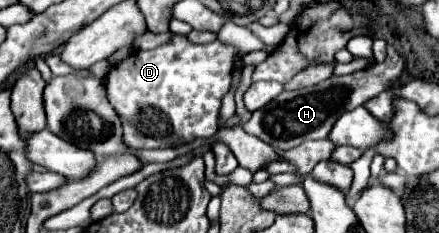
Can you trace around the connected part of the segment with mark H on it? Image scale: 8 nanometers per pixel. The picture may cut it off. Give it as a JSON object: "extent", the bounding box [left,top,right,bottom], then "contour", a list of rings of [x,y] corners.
{"extent":[245,46,405,150],"contour":[[[389,46],[387,58],[373,68],[359,70],[359,72],[353,72],[353,74],[341,76],[341,78],[331,76],[329,80],[325,80],[317,86],[311,86],[311,88],[303,88],[303,90],[293,90],[293,92],[283,90],[267,106],[253,112],[251,120],[245,124],[245,132],[261,138],[263,142],[267,142],[279,150],[291,150],[291,148],[303,144],[305,140],[325,138],[329,134],[329,128],[335,124],[335,120],[343,112],[363,106],[365,100],[383,92],[393,80],[399,78],[399,74],[403,72],[403,66],[405,66],[405,60],[395,52],[393,46]]]}

